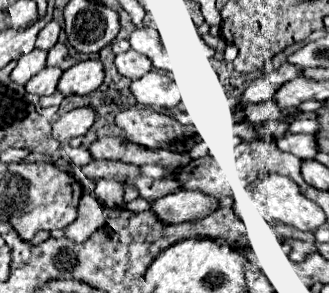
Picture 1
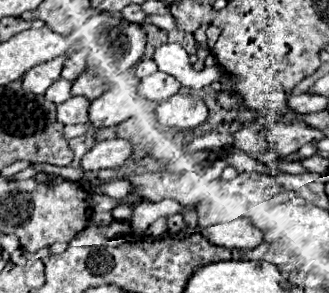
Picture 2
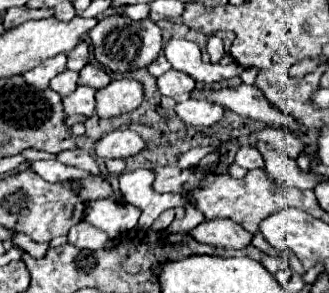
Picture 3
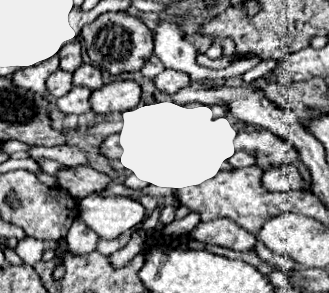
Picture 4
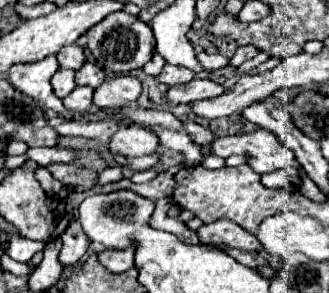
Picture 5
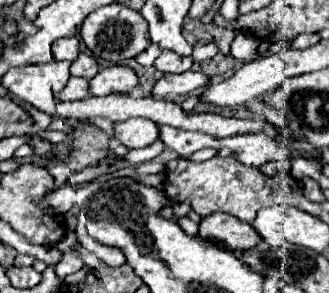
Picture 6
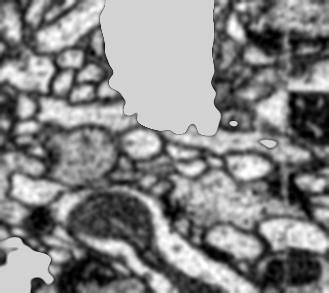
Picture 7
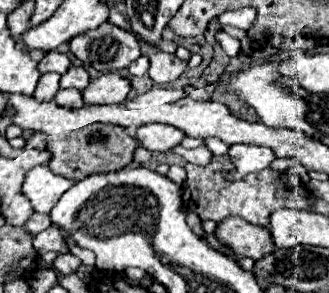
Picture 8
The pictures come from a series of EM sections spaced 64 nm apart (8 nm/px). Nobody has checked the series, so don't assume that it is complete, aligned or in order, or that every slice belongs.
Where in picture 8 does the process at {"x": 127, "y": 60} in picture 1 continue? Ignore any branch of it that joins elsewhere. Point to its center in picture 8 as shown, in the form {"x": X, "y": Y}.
{"x": 165, "y": 68}

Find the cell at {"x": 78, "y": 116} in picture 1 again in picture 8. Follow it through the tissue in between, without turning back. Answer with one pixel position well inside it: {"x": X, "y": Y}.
{"x": 157, "y": 138}

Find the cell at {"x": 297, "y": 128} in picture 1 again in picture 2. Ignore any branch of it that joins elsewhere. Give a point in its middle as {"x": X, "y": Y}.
{"x": 316, "y": 165}

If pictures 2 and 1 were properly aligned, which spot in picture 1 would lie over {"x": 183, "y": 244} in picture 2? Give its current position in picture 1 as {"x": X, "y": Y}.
{"x": 134, "y": 224}

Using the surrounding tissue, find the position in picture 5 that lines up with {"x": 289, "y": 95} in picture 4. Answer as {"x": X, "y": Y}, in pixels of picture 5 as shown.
{"x": 287, "y": 94}

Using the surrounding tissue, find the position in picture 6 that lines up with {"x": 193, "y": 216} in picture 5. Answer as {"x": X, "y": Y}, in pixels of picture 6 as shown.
{"x": 190, "y": 208}

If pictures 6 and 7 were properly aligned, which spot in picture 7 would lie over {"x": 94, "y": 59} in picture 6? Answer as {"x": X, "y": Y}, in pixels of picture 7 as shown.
{"x": 102, "y": 67}

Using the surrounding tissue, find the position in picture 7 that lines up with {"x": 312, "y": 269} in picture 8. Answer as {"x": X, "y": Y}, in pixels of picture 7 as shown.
{"x": 301, "y": 272}

